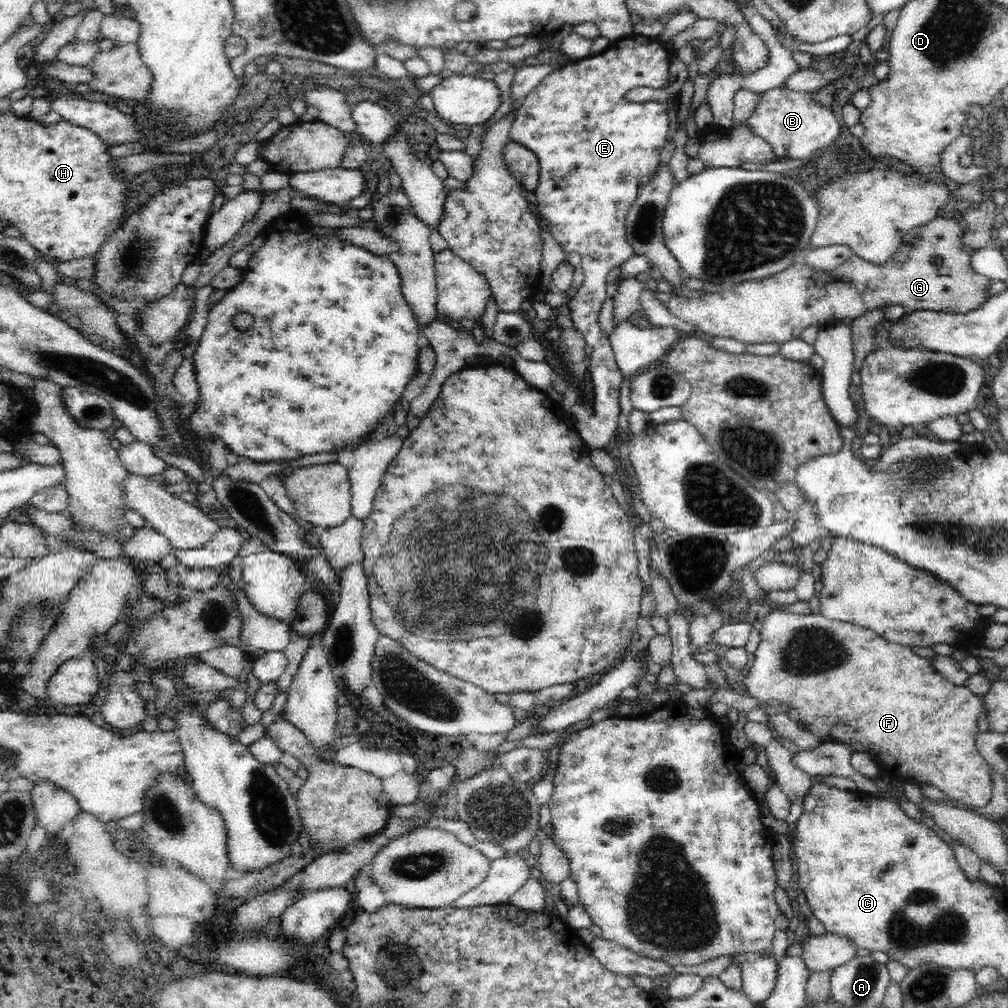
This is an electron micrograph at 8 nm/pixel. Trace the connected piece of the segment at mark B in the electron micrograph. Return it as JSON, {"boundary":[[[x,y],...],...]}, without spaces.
{"boundary":[[[785,83],[760,92],[760,98],[745,124],[752,135],[770,144],[776,160],[812,160],[820,150],[830,147],[840,132],[840,124],[832,109],[816,100],[814,92],[796,92]]]}

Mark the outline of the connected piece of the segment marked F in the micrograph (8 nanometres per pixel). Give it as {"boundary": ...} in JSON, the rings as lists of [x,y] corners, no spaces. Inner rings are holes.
{"boundary":[[[766,609],[762,611],[757,622],[757,628],[760,633],[760,642],[752,655],[751,665],[748,667],[747,674],[742,678],[742,687],[746,690],[746,695],[757,700],[758,706],[766,707],[770,712],[777,713],[776,707],[781,707],[780,714],[786,715],[788,719],[794,721],[806,731],[810,731],[820,744],[826,741],[836,741],[846,745],[851,753],[864,752],[872,756],[872,760],[877,763],[879,768],[885,770],[885,776],[890,780],[897,780],[900,784],[910,782],[918,786],[930,785],[945,794],[944,800],[951,806],[960,807],[973,812],[976,808],[984,808],[992,798],[992,779],[991,770],[988,763],[982,758],[982,755],[976,748],[976,737],[980,734],[978,730],[978,717],[983,711],[983,701],[981,697],[975,696],[968,688],[955,686],[936,670],[930,660],[916,655],[910,647],[900,646],[896,643],[890,643],[886,639],[876,635],[868,629],[857,627],[856,625],[840,622],[837,620],[828,620],[821,613],[799,614],[775,609]],[[860,744],[864,751],[859,751],[854,746]]]}

